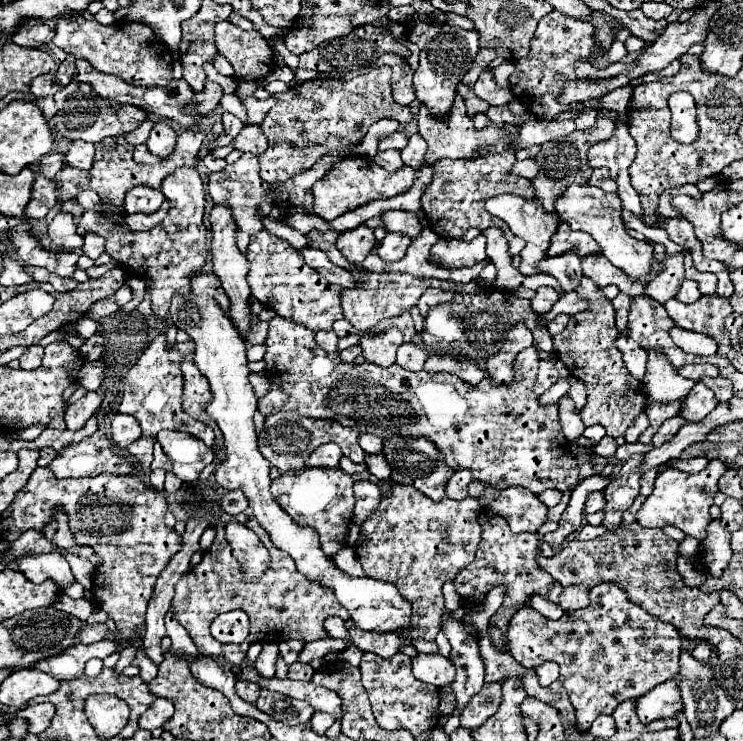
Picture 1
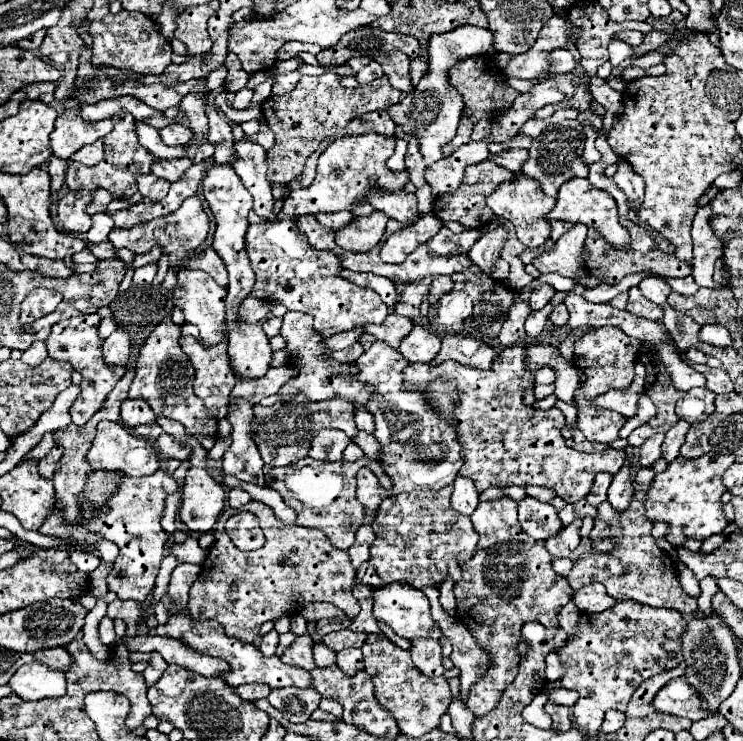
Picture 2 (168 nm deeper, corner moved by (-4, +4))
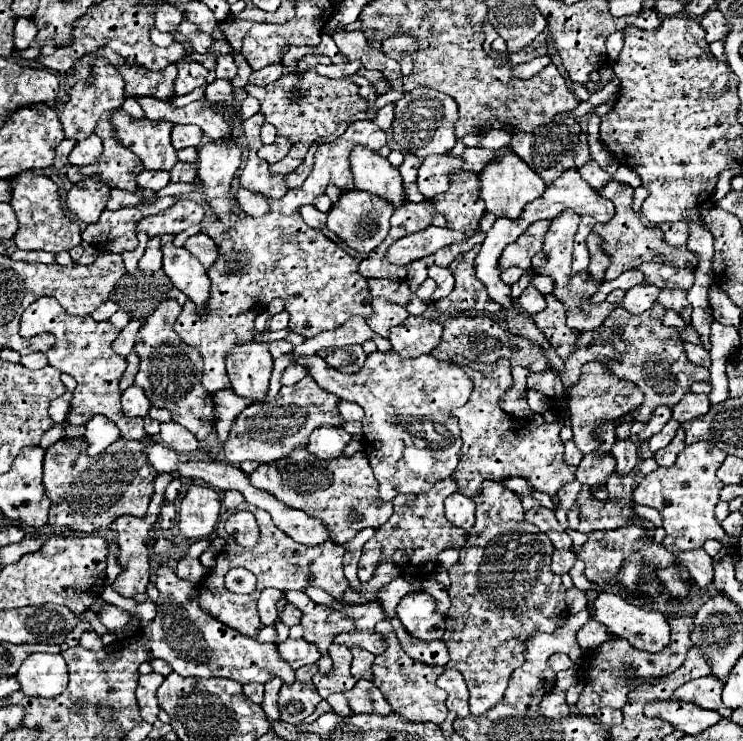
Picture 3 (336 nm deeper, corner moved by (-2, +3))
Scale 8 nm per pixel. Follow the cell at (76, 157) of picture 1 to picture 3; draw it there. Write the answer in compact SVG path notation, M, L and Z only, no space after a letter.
M93 133L85 141L79 141L73 151L69 153L69 163L71 165L95 165L103 153L101 139Z

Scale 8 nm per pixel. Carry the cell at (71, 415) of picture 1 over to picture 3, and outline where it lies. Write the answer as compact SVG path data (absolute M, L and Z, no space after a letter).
M43 295L23 311L19 334L23 338L31 338L43 332L55 335L55 345L47 351L51 367L69 373L77 381L71 399L71 411L67 413L67 423L85 425L93 415L101 413L119 427L125 439L143 439L147 435L143 429L143 419L125 417L119 403L119 379L127 367L125 359L111 349L111 341L117 337L119 329L115 329L109 321L95 321L93 317L71 317L63 311L57 299Z

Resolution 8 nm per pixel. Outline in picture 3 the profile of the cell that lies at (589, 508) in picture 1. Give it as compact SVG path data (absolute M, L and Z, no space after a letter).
M589 453L579 463L577 481L581 485L589 487L589 495L591 495L591 499L595 499L595 491L599 491L599 487L607 485L607 479L613 473L615 473L615 459L613 459L611 453L609 455Z

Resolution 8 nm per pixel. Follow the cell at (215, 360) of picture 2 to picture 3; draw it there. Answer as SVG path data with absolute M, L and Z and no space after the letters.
M355 121L331 143L323 143L315 153L315 167L299 189L289 189L279 201L269 201L271 211L259 219L245 213L239 215L239 223L231 229L221 223L213 223L205 229L209 237L219 245L219 259L209 269L211 279L211 299L209 313L197 315L195 307L187 301L175 321L175 333L195 347L203 357L203 389L215 393L229 387L229 377L225 371L225 355L231 345L251 341L253 319L257 313L273 299L283 299L285 311L291 315L291 331L303 335L305 339L319 335L321 331L333 331L341 327L349 317L371 315L371 293L367 281L357 273L357 261L329 243L329 239L304 223L299 215L299 207L313 203L325 193L327 185L333 183L339 189L355 189L351 175L351 151L357 147L369 147L373 151L387 145L387 133L381 131L373 121Z

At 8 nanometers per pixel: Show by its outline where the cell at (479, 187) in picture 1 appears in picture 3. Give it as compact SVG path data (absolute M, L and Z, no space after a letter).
M457 171L451 181L451 189L435 195L431 201L447 219L449 229L463 233L475 231L479 219L485 215L483 199L479 199L479 175L473 171Z

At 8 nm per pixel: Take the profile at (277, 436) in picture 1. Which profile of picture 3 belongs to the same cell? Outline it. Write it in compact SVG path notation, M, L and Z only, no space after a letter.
M309 375L299 381L299 385L301 389L297 387L297 383L293 387L281 387L275 403L253 403L235 419L229 433L229 441L223 445L229 463L273 463L277 459L287 457L295 449L305 449L309 435L315 427L341 427L345 423L345 419L337 411L337 405L341 401L337 395L323 391Z

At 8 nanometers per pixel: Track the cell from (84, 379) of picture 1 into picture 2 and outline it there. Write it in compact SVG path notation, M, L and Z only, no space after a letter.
M115 330L109 338L105 338L103 342L103 358L109 360L111 364L129 364L129 356L131 356L131 342L129 342L129 334L123 330Z

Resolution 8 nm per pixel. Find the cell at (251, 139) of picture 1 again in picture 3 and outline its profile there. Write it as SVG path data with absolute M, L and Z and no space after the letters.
M277 137L275 143L271 143L271 145L263 145L263 147L259 149L259 157L267 159L269 163L275 163L275 161L279 161L279 159L283 159L283 157L287 155L289 147L291 147L291 143L287 143L287 139Z

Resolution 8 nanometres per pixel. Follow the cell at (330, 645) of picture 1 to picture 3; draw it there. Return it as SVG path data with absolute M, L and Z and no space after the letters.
M351 631L351 633L341 633L333 639L333 643L339 645L347 645L347 647L361 647L367 649L375 655L385 651L385 643L381 639L381 635L377 635L375 631Z

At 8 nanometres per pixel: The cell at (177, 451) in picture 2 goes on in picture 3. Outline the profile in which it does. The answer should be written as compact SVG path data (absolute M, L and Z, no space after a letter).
M169 421L169 423L161 423L161 433L159 433L161 441L171 447L177 453L191 453L199 447L199 441L179 423Z

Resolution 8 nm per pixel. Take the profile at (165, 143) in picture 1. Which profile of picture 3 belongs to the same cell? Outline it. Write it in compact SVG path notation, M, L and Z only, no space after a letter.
M173 125L171 133L171 143L175 149L185 149L185 147L197 147L203 139L203 133L195 125Z

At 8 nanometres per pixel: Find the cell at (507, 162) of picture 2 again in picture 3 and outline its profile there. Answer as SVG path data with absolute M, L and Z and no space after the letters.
M467 147L463 151L463 171L481 171L487 163L495 161L497 157L503 157L511 153L511 147L503 147L499 151L491 151L491 149L473 149L473 147Z

